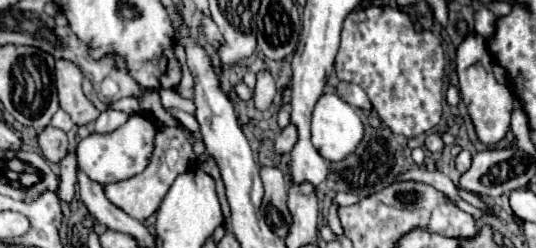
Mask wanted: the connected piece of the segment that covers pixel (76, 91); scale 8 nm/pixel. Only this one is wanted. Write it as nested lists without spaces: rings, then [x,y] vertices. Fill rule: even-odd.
[[[66,60],[56,62],[56,88],[60,98],[60,108],[70,114],[74,124],[88,124],[98,118],[98,110],[82,92],[82,72],[78,66]]]

